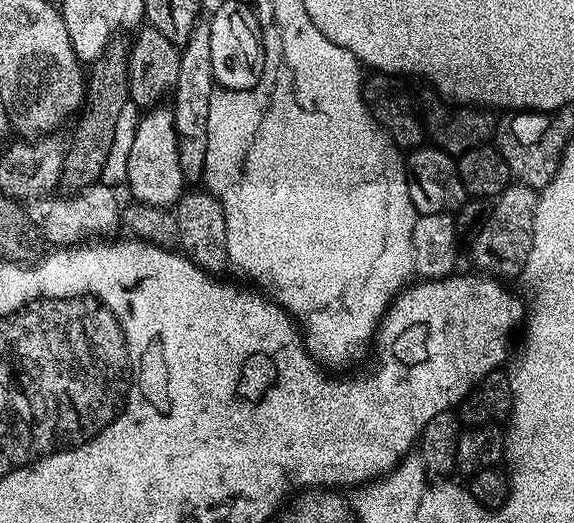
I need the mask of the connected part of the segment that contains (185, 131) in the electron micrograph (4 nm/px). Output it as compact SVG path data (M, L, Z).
M200 20L195 23L189 40L182 43L179 51L181 72L177 76L177 84L173 91L173 99L175 98L173 113L175 131L177 132L179 163L184 179L191 184L198 183L203 177L205 148L207 147L207 125L209 124L209 100L211 99L211 91L217 86L213 76L213 64L209 56L210 31L210 21Z

